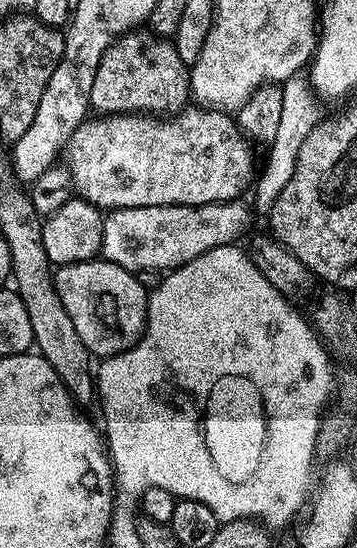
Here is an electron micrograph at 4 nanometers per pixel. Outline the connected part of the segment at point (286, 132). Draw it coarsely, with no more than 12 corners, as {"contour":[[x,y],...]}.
{"contour":[[302,73],[282,83],[281,120],[253,182],[270,211],[293,180],[297,152],[321,120]]}

